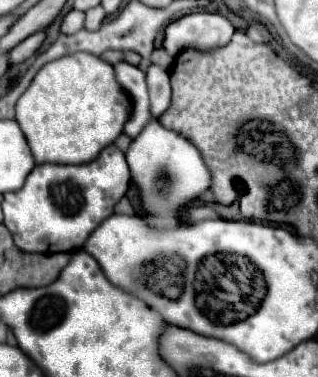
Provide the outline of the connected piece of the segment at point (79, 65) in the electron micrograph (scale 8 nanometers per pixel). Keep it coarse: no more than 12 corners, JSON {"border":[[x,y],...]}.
{"border":[[74,53],[18,99],[36,163],[88,163],[132,111],[114,67]]}

